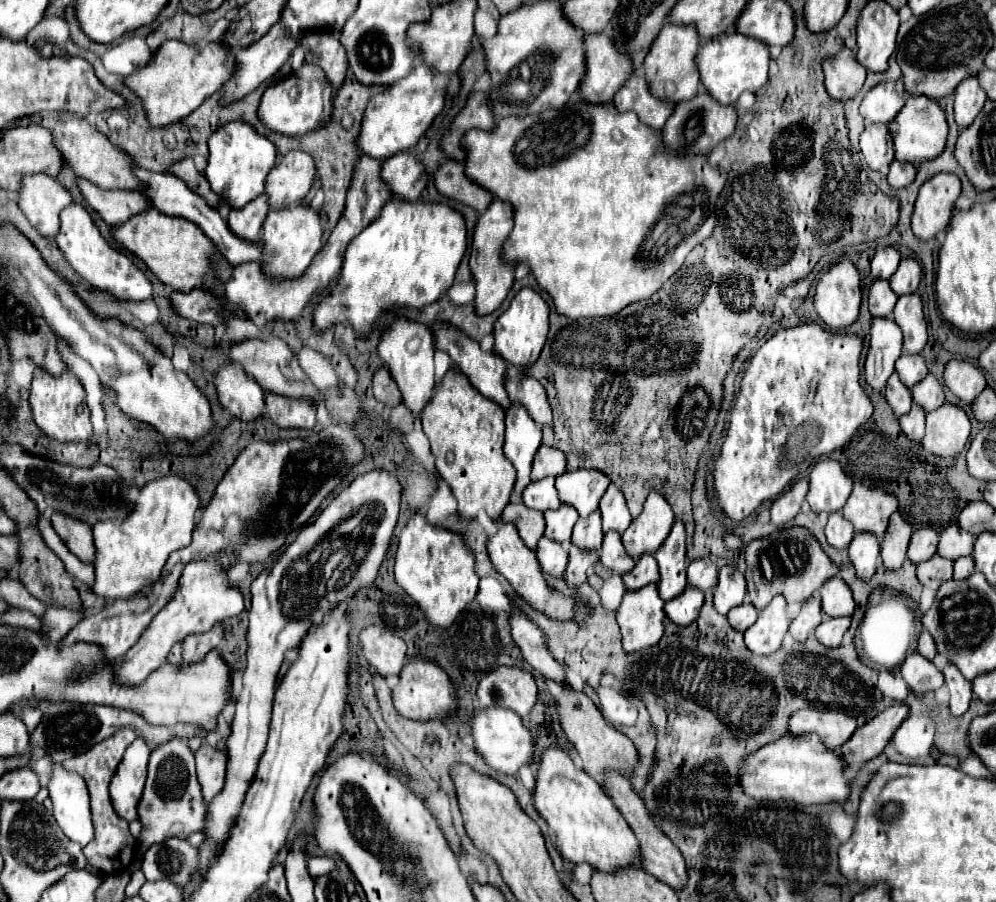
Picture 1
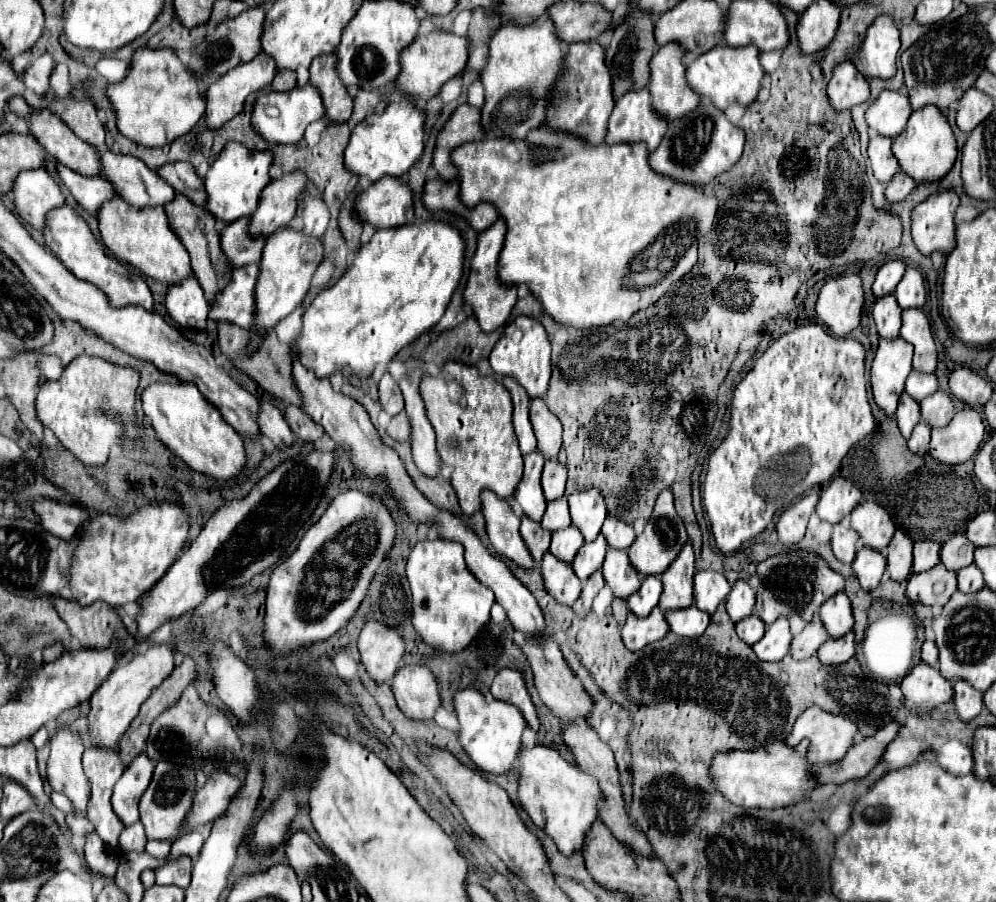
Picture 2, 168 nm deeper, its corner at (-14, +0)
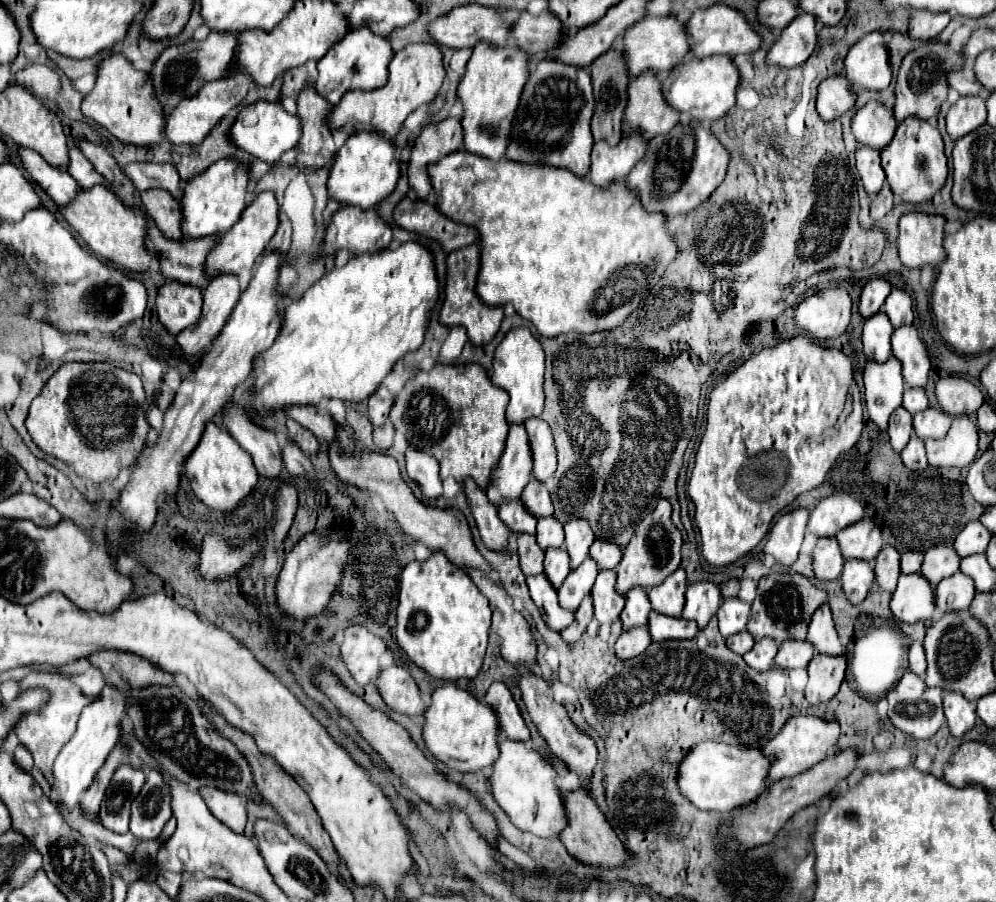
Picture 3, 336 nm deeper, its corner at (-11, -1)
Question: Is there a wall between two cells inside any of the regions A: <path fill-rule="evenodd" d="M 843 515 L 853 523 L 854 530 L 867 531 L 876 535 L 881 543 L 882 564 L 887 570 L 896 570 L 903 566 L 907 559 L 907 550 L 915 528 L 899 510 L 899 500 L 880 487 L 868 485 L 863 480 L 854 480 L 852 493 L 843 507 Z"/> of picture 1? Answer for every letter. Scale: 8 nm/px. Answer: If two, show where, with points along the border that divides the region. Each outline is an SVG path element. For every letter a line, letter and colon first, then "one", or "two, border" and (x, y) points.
A: two, border (898, 510), (895, 510), (890, 515), (881, 540)

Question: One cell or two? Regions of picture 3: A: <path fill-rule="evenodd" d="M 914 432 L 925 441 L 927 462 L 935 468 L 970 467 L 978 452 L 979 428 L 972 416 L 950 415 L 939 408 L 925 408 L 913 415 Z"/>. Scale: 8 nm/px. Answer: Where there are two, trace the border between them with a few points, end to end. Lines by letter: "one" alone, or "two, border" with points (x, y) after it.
A: two, border (954, 416), (943, 437), (929, 438), (925, 441)

